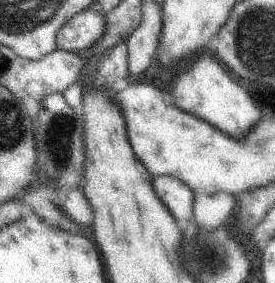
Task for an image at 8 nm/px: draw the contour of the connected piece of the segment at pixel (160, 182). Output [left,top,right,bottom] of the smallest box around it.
[154,177,192,221]

